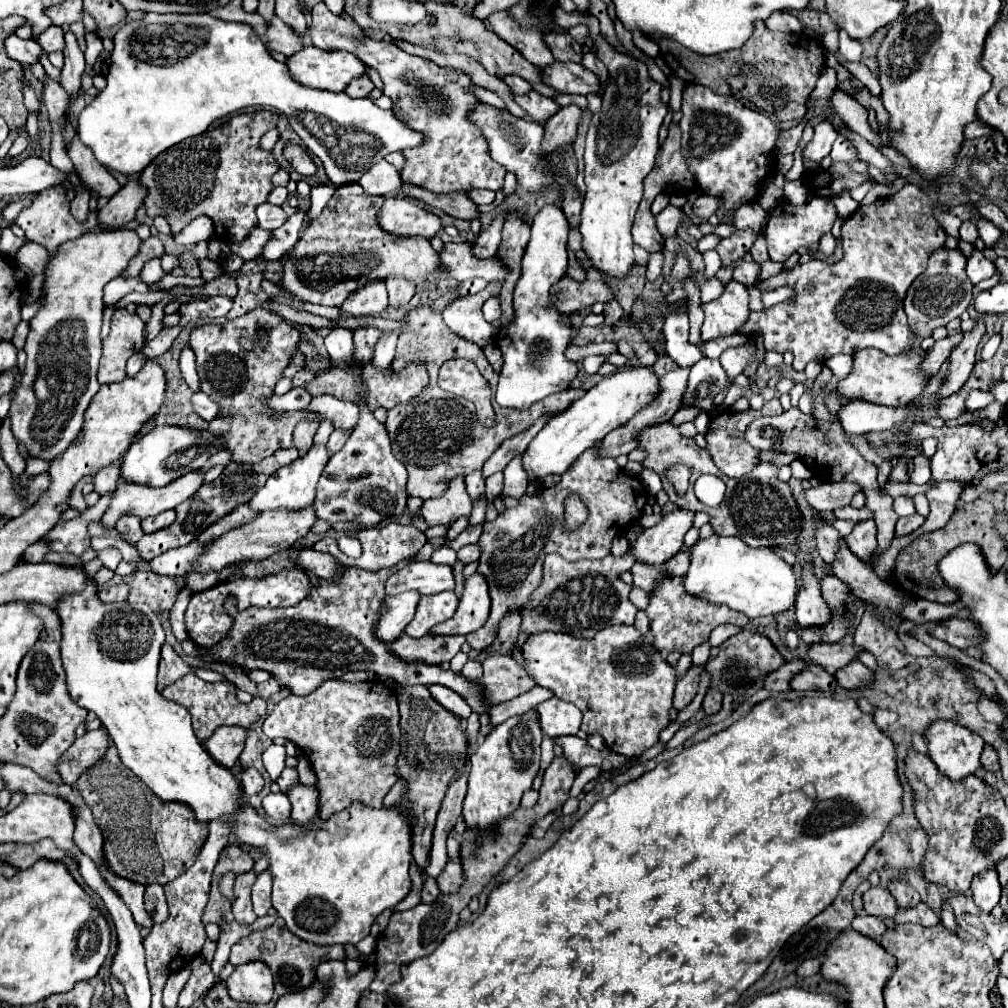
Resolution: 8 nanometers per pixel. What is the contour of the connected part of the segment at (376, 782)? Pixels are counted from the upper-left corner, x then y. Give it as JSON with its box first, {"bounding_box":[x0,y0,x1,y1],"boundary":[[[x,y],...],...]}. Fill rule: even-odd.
{"bounding_box":[264,680,400,818],"boundary":[[[326,680],[324,684],[320,684],[312,694],[308,696],[288,696],[284,698],[282,702],[276,704],[274,712],[264,720],[264,734],[268,738],[286,738],[290,742],[294,742],[304,754],[306,758],[312,762],[312,768],[316,772],[316,778],[318,778],[318,790],[320,790],[320,816],[322,818],[330,818],[332,814],[348,808],[354,800],[360,800],[360,802],[366,802],[368,806],[374,806],[374,808],[382,808],[382,800],[384,796],[390,792],[390,788],[394,786],[394,782],[398,780],[398,756],[400,756],[400,712],[398,712],[398,702],[396,702],[396,692],[390,690],[388,686],[380,684],[380,680],[370,680],[370,682],[360,682],[360,684],[342,684],[342,682],[336,682],[336,680]]]}

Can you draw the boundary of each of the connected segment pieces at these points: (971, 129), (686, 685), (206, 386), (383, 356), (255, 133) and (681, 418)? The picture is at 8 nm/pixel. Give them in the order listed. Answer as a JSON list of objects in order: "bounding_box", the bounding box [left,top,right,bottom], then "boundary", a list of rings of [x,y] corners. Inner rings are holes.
[{"bounding_box":[964,122,992,140],"boundary":[[[970,122],[970,126],[964,128],[964,138],[970,140],[970,138],[980,138],[980,136],[990,136],[992,128],[986,126],[984,122]]]},{"bounding_box":[674,666,702,712],"boundary":[[[692,666],[692,668],[686,672],[686,676],[682,676],[682,678],[678,680],[676,692],[674,692],[674,708],[676,708],[678,712],[684,710],[684,708],[694,700],[696,692],[698,692],[700,672],[702,672],[702,668]]]},{"bounding_box":[188,308,318,462],"boundary":[[[256,308],[240,318],[234,318],[234,320],[222,322],[222,324],[202,324],[202,326],[194,326],[190,330],[188,344],[196,354],[196,370],[198,370],[198,378],[200,378],[200,390],[204,394],[210,394],[210,398],[220,406],[220,412],[224,412],[224,414],[220,414],[220,418],[214,418],[208,424],[208,428],[210,428],[210,432],[226,438],[226,446],[228,446],[228,450],[232,450],[234,462],[258,462],[258,460],[274,454],[280,448],[292,448],[294,446],[292,434],[294,434],[296,424],[300,420],[318,418],[318,414],[314,414],[314,412],[306,412],[306,410],[278,412],[266,404],[266,400],[274,396],[274,386],[282,378],[282,372],[286,370],[292,350],[296,348],[298,342],[300,342],[300,330],[296,326],[288,324],[284,318],[280,318],[274,312],[264,310],[264,308]],[[242,338],[252,340],[252,344],[254,344],[252,352],[240,352]]]},{"bounding_box":[372,332,398,370],"boundary":[[[382,332],[382,338],[380,338],[374,358],[372,358],[374,368],[386,370],[392,364],[394,354],[396,354],[396,340],[398,340],[398,332]]]},{"bounding_box":[140,110,278,242],"boundary":[[[270,110],[242,112],[158,154],[140,174],[140,182],[148,186],[144,200],[148,216],[164,216],[172,232],[178,234],[190,220],[204,214],[212,218],[218,238],[228,242],[244,240],[258,224],[256,206],[264,204],[274,188],[270,176],[278,172],[278,164],[270,152],[260,150],[260,136],[276,128],[276,122],[278,114]]]},{"bounding_box":[670,406,698,426],"boundary":[[[684,406],[684,408],[680,408],[676,414],[674,414],[674,418],[670,420],[674,426],[680,426],[680,424],[684,424],[684,422],[690,422],[690,420],[694,420],[696,416],[698,416],[698,408],[696,406]]]}]

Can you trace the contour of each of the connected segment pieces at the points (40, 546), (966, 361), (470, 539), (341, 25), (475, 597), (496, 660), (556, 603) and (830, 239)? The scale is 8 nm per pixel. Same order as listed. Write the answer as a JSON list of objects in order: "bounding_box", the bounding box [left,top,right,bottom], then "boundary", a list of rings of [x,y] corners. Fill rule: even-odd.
[{"bounding_box":[18,542,50,564],"boundary":[[[36,542],[36,544],[32,544],[32,546],[28,546],[28,550],[24,552],[24,556],[18,560],[18,564],[26,564],[26,562],[42,562],[44,558],[46,558],[46,554],[50,552],[50,546],[48,546],[48,542]]]},{"bounding_box":[940,322,986,398],"boundary":[[[978,322],[972,330],[964,332],[962,342],[950,354],[950,370],[948,370],[948,378],[944,382],[944,388],[942,388],[940,396],[946,398],[946,396],[958,392],[964,386],[964,382],[968,380],[968,376],[974,368],[976,346],[984,338],[984,334],[986,334],[986,324],[984,322]]]},{"bounding_box":[446,524,482,550],"boundary":[[[482,524],[472,526],[472,528],[466,528],[456,540],[448,540],[448,538],[446,538],[446,546],[454,548],[454,550],[460,550],[460,548],[466,546],[466,544],[476,544],[476,542],[480,540],[480,536],[482,536]]]},{"bounding_box":[310,2,506,192],"boundary":[[[324,2],[314,6],[312,26],[310,26],[314,46],[322,50],[346,50],[362,58],[368,66],[378,70],[384,82],[384,94],[394,98],[394,114],[402,122],[410,124],[414,130],[424,130],[426,146],[418,150],[402,152],[406,156],[406,166],[400,172],[404,182],[418,184],[430,192],[468,192],[472,188],[500,190],[504,184],[506,168],[498,166],[488,154],[488,142],[466,118],[466,112],[478,102],[470,92],[470,78],[452,68],[440,68],[434,62],[428,62],[420,56],[412,56],[402,48],[388,44],[384,40],[366,40],[358,42],[356,36],[360,28],[354,22],[334,16]]]},{"bounding_box":[430,572,490,634],"boundary":[[[476,572],[466,578],[464,596],[458,602],[454,616],[430,630],[432,634],[470,634],[476,632],[482,624],[486,624],[490,614],[490,590],[486,576]]]},{"bounding_box":[476,656,536,704],"boundary":[[[512,656],[486,658],[482,668],[484,676],[476,682],[486,688],[486,698],[490,698],[492,704],[512,700],[536,684],[534,678],[530,678]]]},{"bounding_box":[520,552,638,638],"boundary":[[[630,552],[622,558],[608,554],[602,560],[568,562],[558,554],[548,554],[544,562],[542,584],[532,592],[530,602],[522,608],[520,632],[534,634],[542,630],[554,630],[572,634],[576,638],[592,638],[598,630],[614,624],[634,624],[638,608],[628,600],[632,586],[618,580],[620,572],[634,566]]]},{"bounding_box":[818,232,836,257],"boundary":[[[829,232],[821,238],[818,246],[818,251],[824,253],[826,256],[829,257],[834,253],[835,247],[836,247],[835,238]]]}]

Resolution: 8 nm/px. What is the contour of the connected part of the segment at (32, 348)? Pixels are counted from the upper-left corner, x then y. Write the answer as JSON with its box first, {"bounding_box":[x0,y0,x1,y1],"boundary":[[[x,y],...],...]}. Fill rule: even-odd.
{"bounding_box":[10,228,140,460],"boundary":[[[118,228],[118,230],[92,230],[90,234],[84,234],[82,238],[64,242],[58,248],[58,254],[50,258],[46,266],[46,282],[44,282],[44,294],[46,300],[42,310],[30,320],[30,334],[26,338],[26,368],[22,376],[22,384],[16,390],[16,396],[12,400],[10,418],[12,418],[12,432],[18,440],[22,440],[34,458],[52,460],[56,454],[62,454],[70,442],[76,438],[84,424],[84,412],[92,400],[92,396],[98,392],[100,384],[96,380],[98,372],[98,360],[100,360],[100,324],[102,324],[102,290],[104,286],[120,276],[120,272],[128,266],[128,262],[138,254],[140,250],[140,236],[132,228]],[[38,376],[44,376],[48,384],[48,398],[40,400],[34,394],[34,384]]]}

